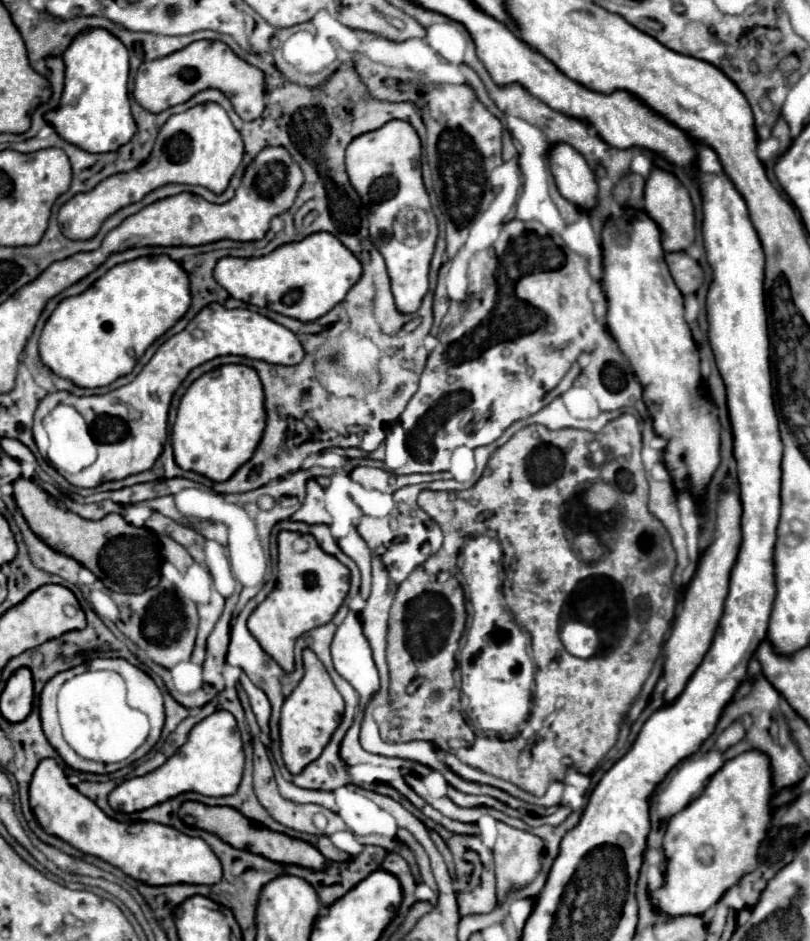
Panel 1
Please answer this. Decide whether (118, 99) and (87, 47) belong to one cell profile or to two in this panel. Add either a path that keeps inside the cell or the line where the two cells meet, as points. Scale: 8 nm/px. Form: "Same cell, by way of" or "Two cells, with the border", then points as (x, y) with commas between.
Same cell, by way of (90, 75)

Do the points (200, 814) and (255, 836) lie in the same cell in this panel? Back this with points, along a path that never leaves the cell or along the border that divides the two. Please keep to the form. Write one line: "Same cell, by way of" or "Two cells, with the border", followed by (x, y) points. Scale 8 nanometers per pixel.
Same cell, by way of (228, 828)

